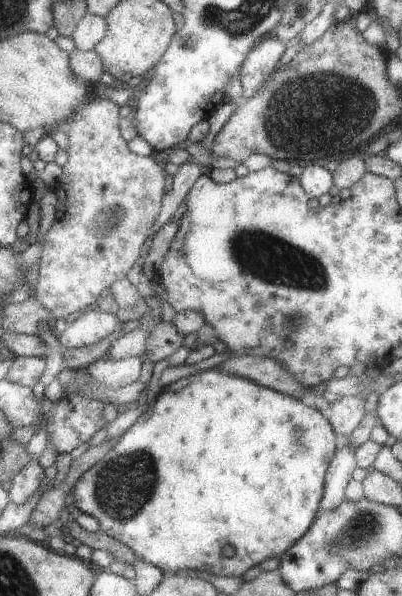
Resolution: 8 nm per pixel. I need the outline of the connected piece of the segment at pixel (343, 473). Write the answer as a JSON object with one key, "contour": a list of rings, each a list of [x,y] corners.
{"contour":[[[339,445],[326,472],[322,498],[316,514],[328,512],[343,502],[345,486],[351,480],[351,474],[355,468],[355,454],[352,454],[352,450],[348,447]]]}

